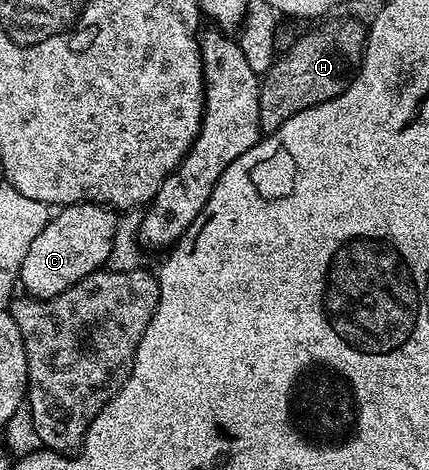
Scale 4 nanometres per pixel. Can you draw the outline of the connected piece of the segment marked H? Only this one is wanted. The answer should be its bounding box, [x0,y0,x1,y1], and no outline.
[258,16,368,134]

